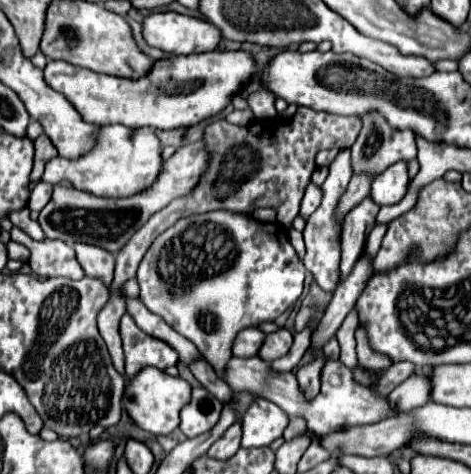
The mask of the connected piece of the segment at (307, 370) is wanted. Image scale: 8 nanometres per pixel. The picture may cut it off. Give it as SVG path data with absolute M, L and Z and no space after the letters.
M314 360L310 364L306 364L304 368L298 368L296 372L296 380L298 386L304 394L306 400L312 400L318 392L320 392L320 370L322 370L324 360Z

